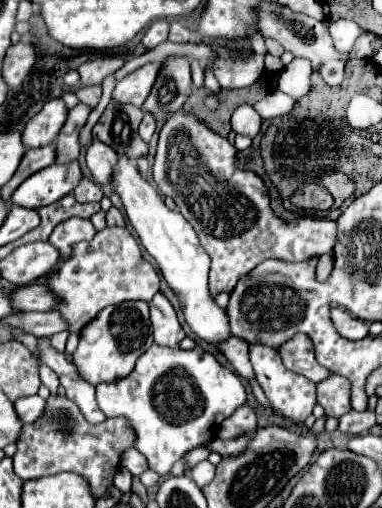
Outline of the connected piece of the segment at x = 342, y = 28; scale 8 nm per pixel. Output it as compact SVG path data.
M335 20L335 22L327 22L329 26L329 34L335 42L335 48L339 52L349 52L357 40L359 34L363 34L363 30L353 22L353 20Z

